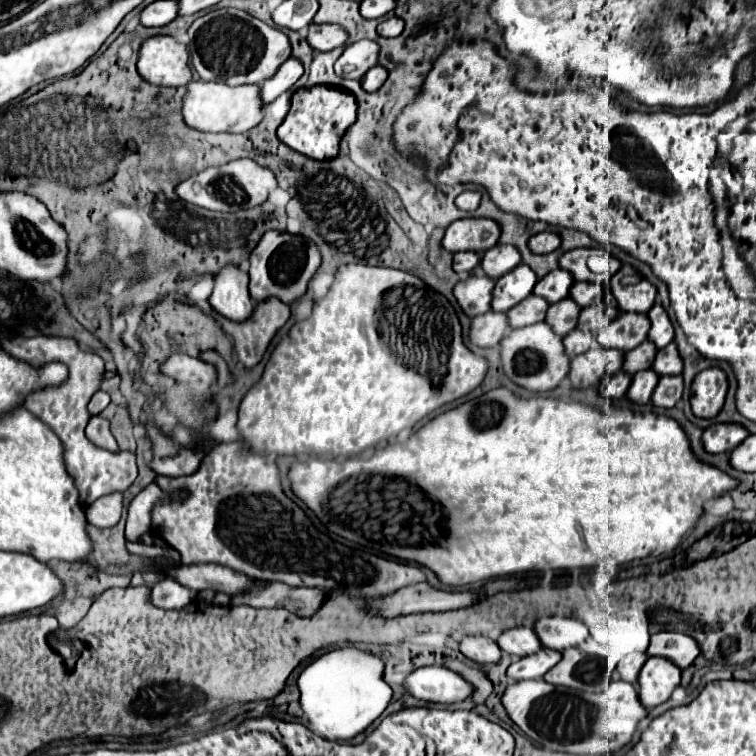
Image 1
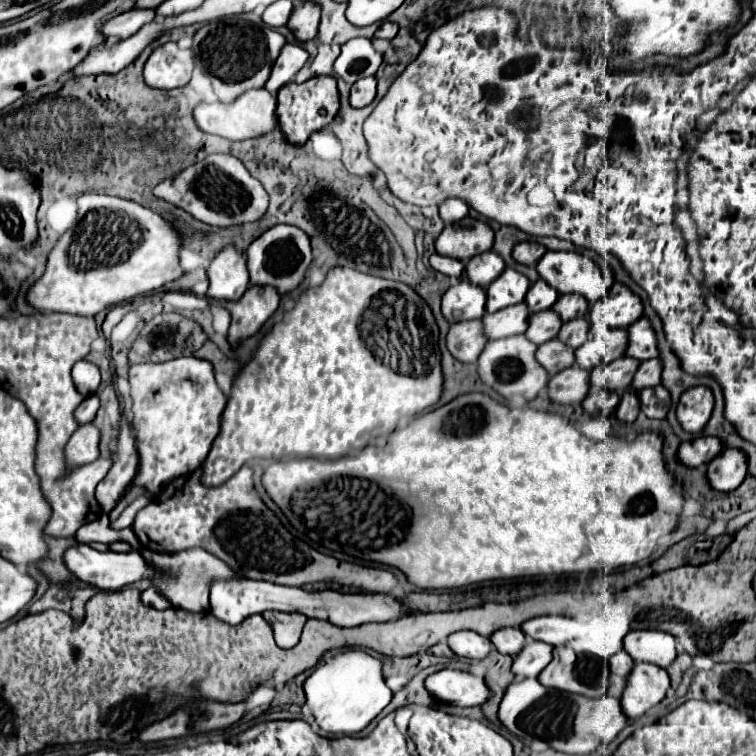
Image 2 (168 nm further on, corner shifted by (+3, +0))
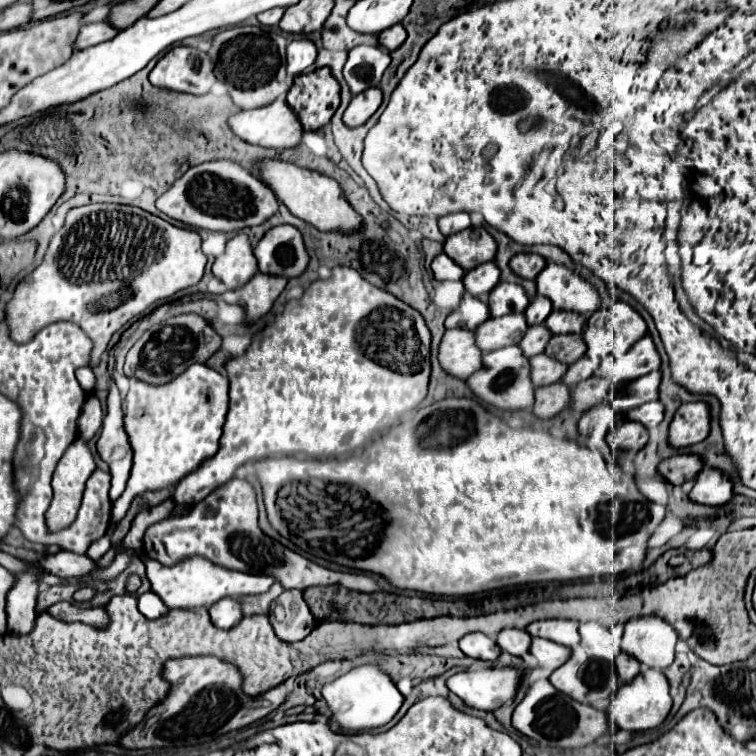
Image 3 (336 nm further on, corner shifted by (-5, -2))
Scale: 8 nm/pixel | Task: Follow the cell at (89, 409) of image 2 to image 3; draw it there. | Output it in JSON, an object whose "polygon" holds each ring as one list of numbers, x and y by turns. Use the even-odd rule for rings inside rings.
{"polygon":[[89,395,79,417,79,437,83,437,83,441,89,441,101,429,101,421,103,421,101,403,95,395]]}

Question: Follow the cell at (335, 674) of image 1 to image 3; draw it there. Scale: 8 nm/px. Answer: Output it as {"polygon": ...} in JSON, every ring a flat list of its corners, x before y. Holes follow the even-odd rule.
{"polygon":[[377,665,355,667,349,673,337,677,335,681,323,685,321,693,333,711,333,719,343,729,349,729,349,731,367,731,367,729,381,727,389,723,399,711,399,707,403,705,403,695,399,693,391,677,379,671]]}

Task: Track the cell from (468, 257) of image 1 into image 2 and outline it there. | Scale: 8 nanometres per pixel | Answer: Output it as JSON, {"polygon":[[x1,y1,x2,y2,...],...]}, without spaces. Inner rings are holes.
{"polygon":[[433,253,431,255,431,267,445,273,445,275,455,275,455,277,461,277,463,271,465,271,465,265,459,261,459,259,453,259,453,257,445,257,445,255,439,255,439,253]]}

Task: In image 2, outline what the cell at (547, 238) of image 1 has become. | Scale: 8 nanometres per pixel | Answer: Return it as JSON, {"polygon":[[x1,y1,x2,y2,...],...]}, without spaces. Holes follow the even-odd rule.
{"polygon":[[523,241,523,243,515,245,513,257,523,265,535,265,545,255,545,251,547,249,537,241]]}

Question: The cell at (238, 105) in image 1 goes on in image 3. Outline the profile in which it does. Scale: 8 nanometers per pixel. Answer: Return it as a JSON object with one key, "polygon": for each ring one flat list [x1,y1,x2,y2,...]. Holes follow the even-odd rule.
{"polygon":[[283,99,233,115,229,127,243,141,273,149,293,149,303,137,303,127,297,115]]}

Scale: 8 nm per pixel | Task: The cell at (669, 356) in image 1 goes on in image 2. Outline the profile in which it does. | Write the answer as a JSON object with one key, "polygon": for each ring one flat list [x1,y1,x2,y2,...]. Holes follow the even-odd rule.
{"polygon":[[647,359,639,365,639,371,635,373,635,379,631,383,631,387,635,391,641,391,645,387,657,387,661,383,661,373,663,373,663,365,661,359]]}

